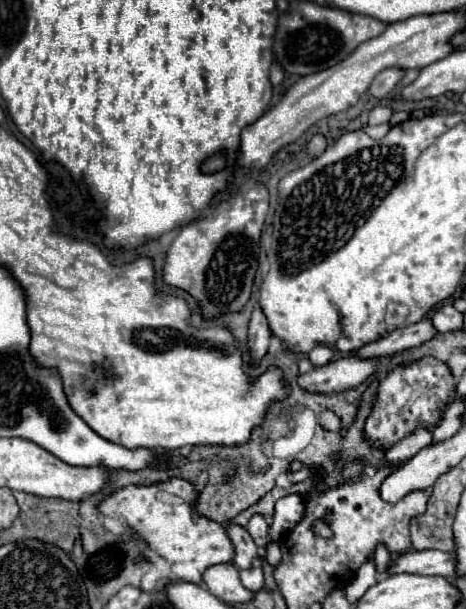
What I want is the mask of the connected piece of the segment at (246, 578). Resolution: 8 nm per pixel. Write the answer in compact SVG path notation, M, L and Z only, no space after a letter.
M256 560L256 564L252 564L250 570L240 570L240 580L242 584L252 590L258 592L264 588L264 574L262 574L262 560Z

